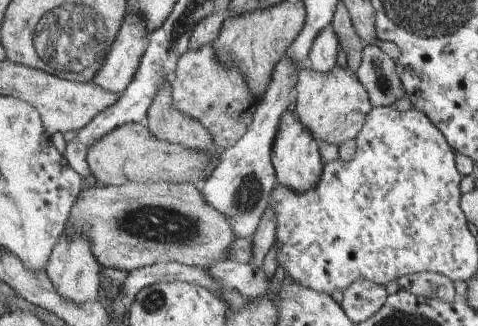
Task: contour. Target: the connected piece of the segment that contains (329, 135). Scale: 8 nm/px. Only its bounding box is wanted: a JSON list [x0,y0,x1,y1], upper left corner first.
[295,65,374,146]

